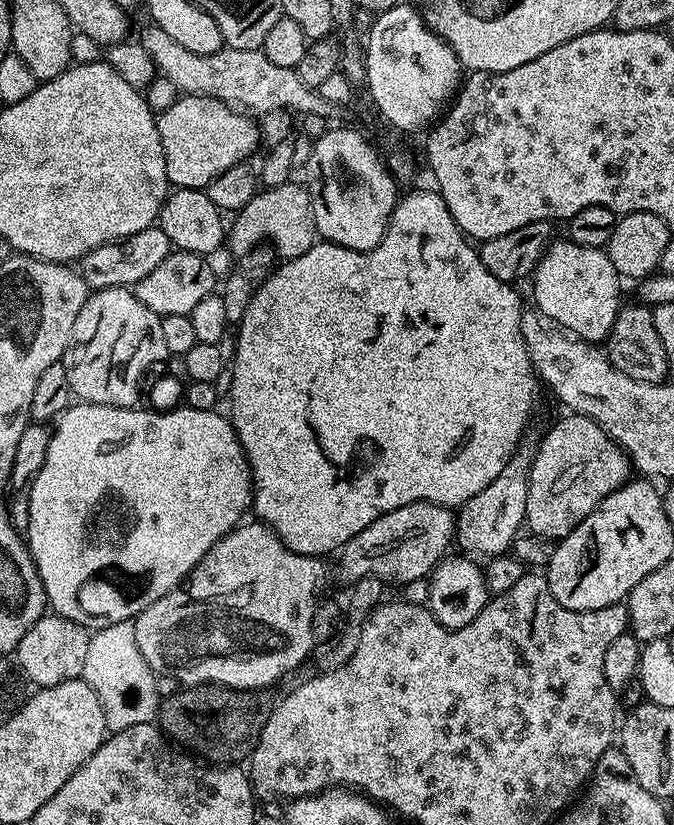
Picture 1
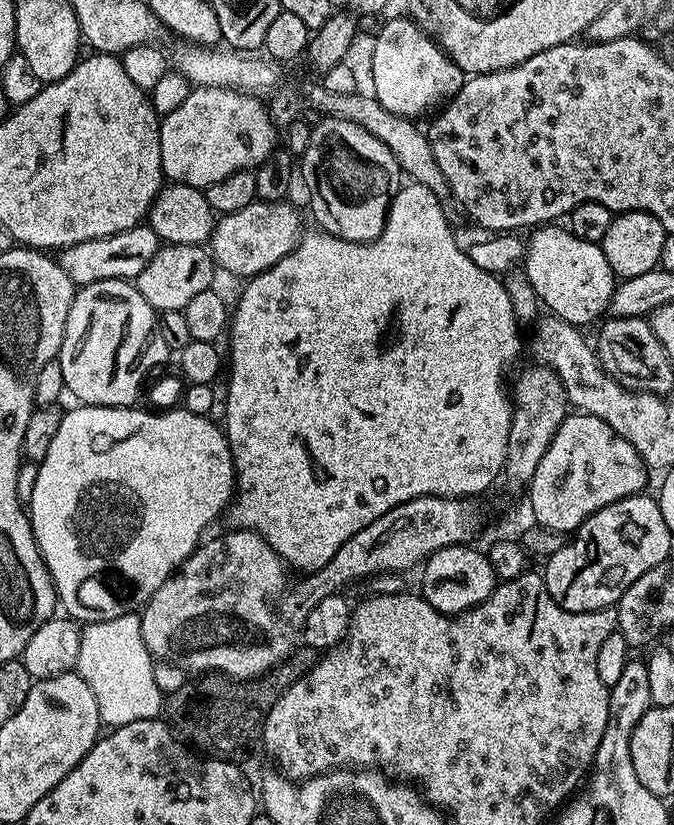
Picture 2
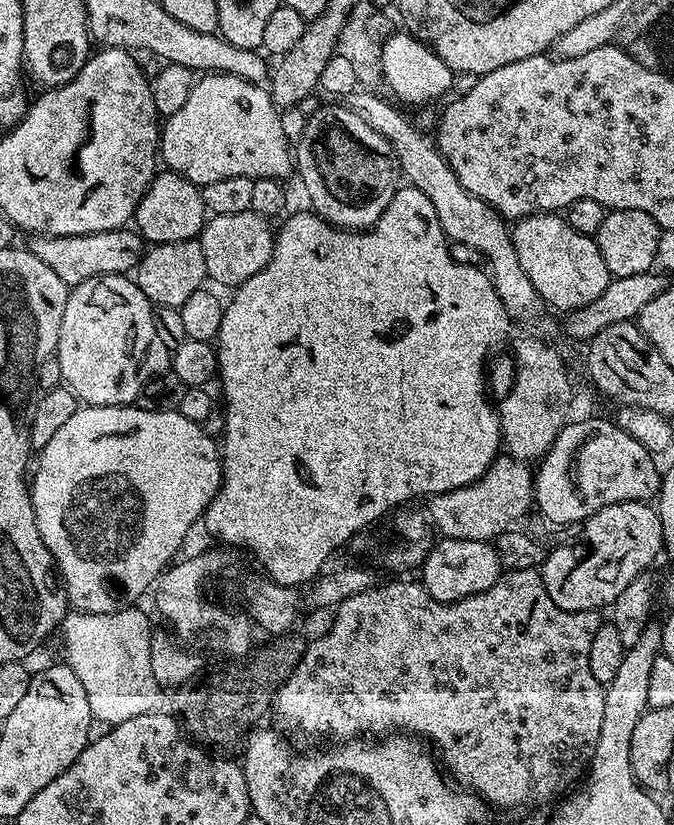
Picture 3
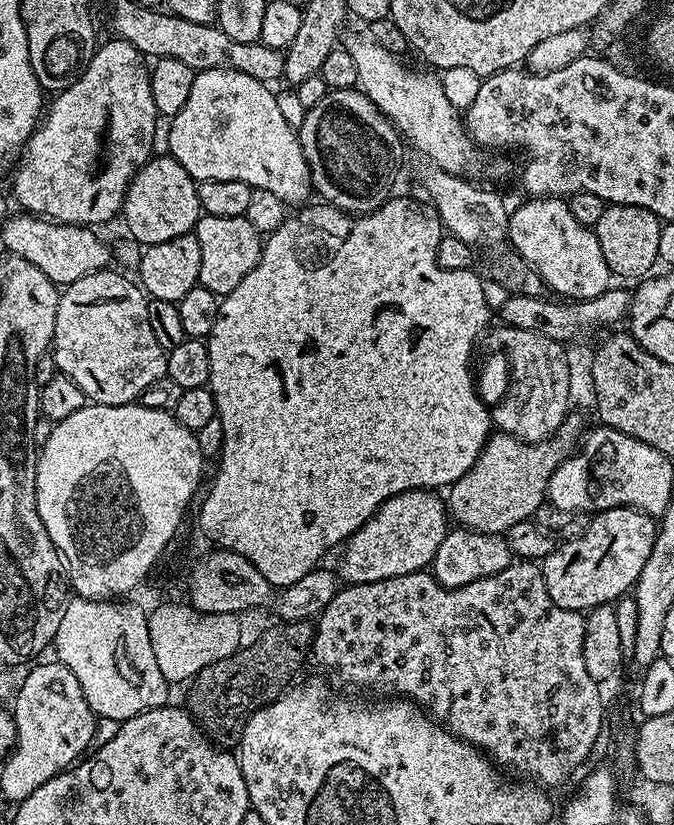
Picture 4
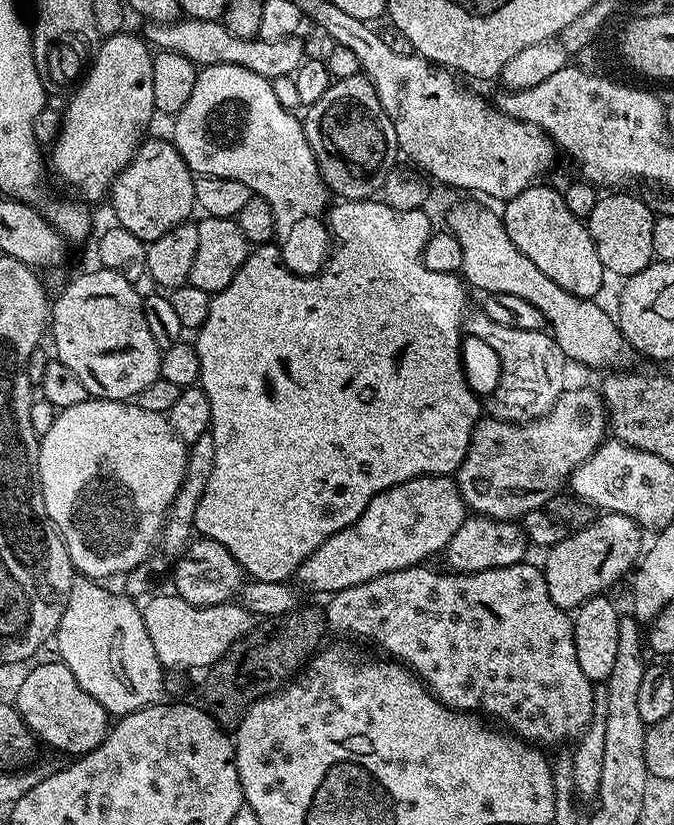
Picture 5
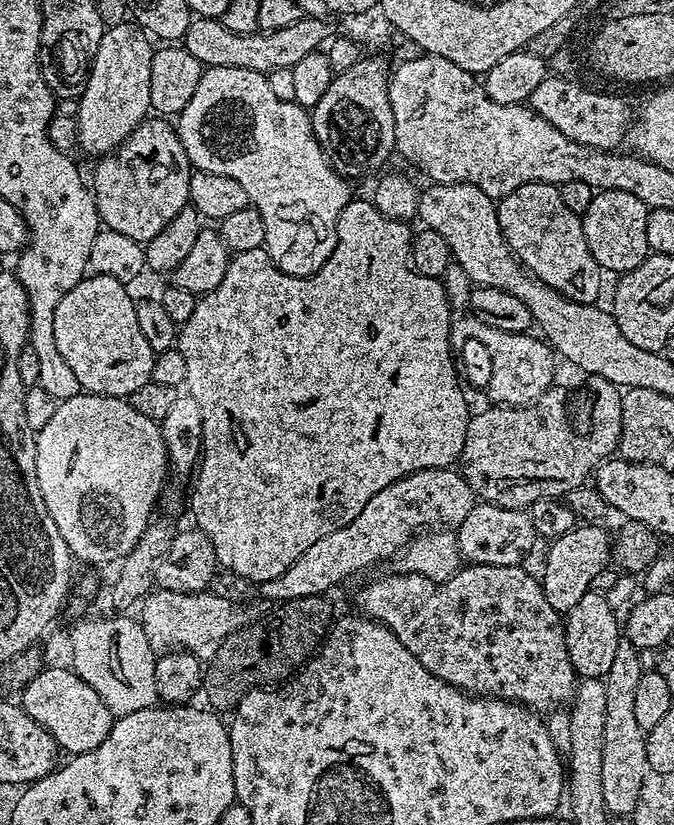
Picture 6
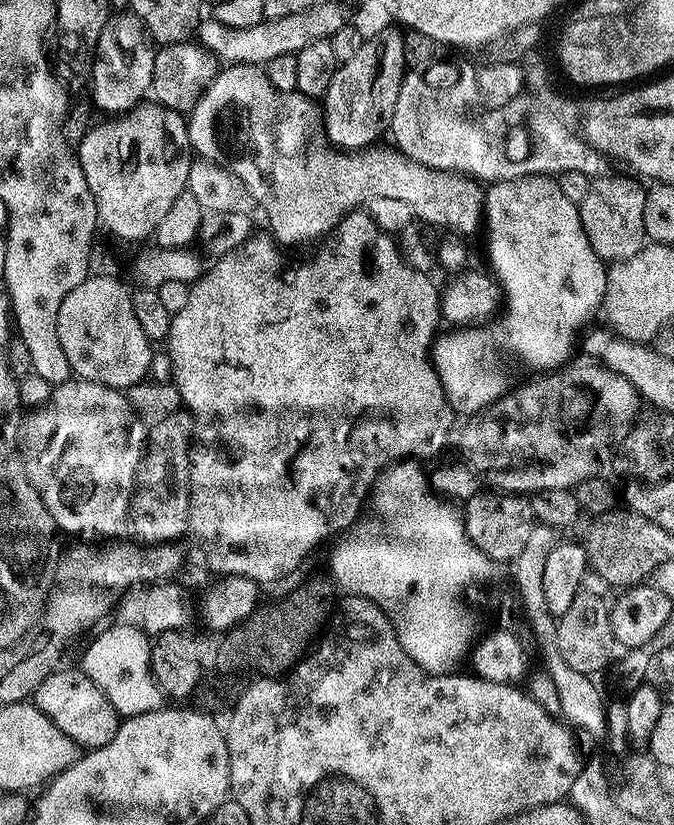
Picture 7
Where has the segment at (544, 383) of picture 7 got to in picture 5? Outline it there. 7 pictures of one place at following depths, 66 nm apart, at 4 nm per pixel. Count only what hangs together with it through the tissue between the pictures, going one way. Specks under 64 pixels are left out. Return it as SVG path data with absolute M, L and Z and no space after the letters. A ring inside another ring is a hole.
M568 386L550 410L542 417L524 423L499 420L497 418L481 419L476 429L472 431L472 441L468 454L460 463L460 468L454 473L461 498L475 515L488 516L492 520L519 521L527 512L533 512L541 507L540 492L547 488L565 487L574 469L598 446L604 443L609 431L608 414L604 407L604 397L592 388L573 388Z

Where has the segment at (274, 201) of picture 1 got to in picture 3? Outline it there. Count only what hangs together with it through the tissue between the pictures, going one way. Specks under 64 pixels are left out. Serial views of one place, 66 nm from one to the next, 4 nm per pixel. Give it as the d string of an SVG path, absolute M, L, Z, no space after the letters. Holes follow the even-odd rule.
M251 210L242 214L212 216L205 223L198 239L202 246L202 254L206 254L208 280L213 285L225 284L228 290L235 289L270 263L274 228L268 224L271 224L269 217L259 216L258 213Z

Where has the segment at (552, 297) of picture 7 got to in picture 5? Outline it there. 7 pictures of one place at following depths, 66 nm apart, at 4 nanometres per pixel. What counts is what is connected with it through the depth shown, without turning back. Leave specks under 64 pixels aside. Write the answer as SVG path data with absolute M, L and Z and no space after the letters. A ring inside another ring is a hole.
M537 182L507 201L503 208L504 229L506 234L510 234L510 242L514 242L514 246L518 246L518 250L522 250L522 254L526 254L526 258L546 274L546 278L558 282L562 290L575 296L599 297L600 287L606 279L604 267L602 262L598 262L598 250L594 250L585 221L570 214L563 191L555 192L544 182Z

